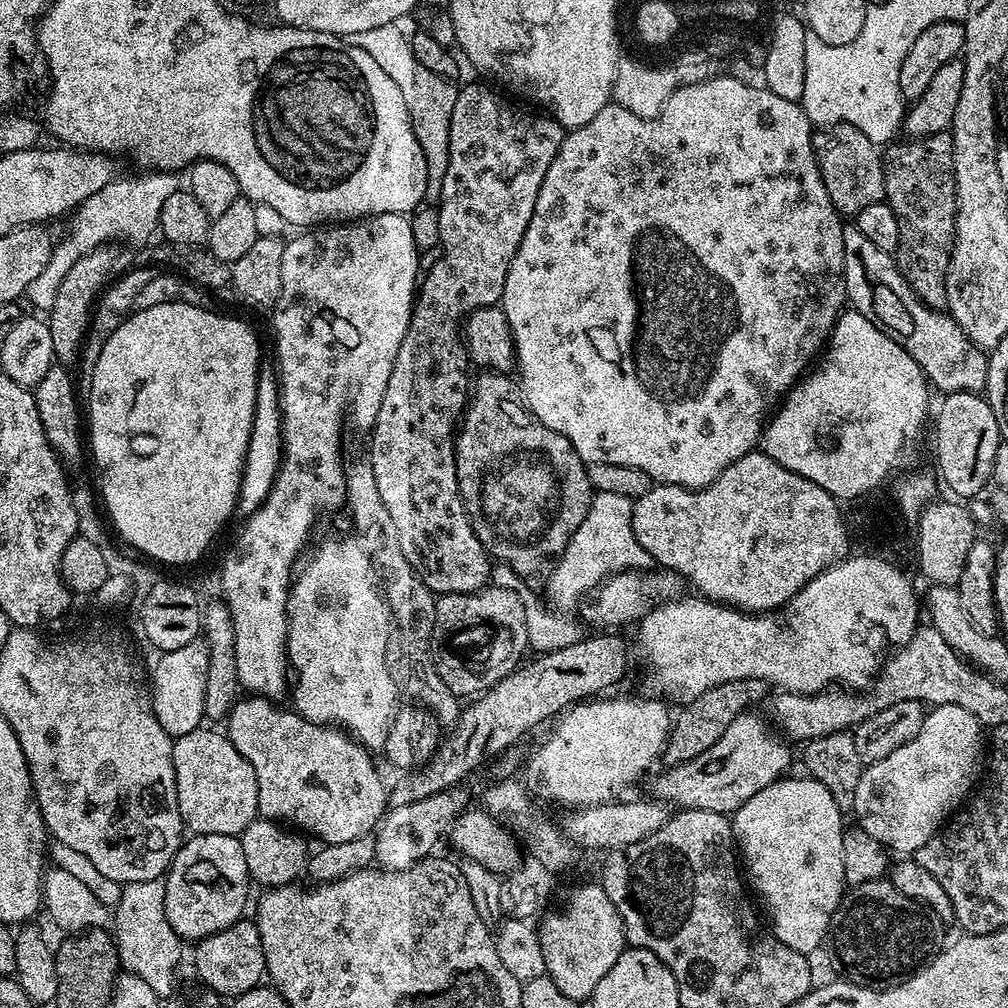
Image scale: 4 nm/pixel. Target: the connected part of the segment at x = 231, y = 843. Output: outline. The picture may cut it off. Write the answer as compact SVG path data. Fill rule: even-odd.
M226 834L193 835L181 843L163 877L166 890L166 918L181 941L199 942L218 930L226 930L245 915L250 877L246 854L235 836Z

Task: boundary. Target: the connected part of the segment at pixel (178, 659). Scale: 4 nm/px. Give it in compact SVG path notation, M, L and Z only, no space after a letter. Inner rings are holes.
M203 639L186 642L186 646L178 646L178 650L160 652L160 661L150 672L150 691L152 709L162 722L162 730L173 738L182 734L190 734L190 730L201 727L205 723L204 699L206 698L206 674L210 670L212 654L209 645Z

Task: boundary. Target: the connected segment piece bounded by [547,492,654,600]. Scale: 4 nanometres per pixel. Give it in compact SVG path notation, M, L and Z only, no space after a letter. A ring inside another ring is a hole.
M596 492L593 495L586 510L586 518L582 518L582 526L574 530L560 559L556 561L547 577L548 588L552 591L554 599L568 600L572 592L580 596L587 588L595 589L613 573L621 570L648 570L653 567L654 561L650 554L646 554L646 550L642 550L642 542L634 538L633 503L632 498L622 497L621 494Z

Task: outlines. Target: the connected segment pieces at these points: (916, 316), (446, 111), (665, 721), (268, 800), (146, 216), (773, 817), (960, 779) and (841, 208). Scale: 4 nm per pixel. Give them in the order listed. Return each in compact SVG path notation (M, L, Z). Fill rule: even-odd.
M845 226L842 230L842 270L844 271L844 294L847 303L858 314L862 314L874 326L878 326L918 362L918 366L924 372L924 379L933 389L940 394L949 392L975 392L983 393L988 386L988 358L989 353L983 348L977 348L968 335L962 331L956 321L943 311L935 312L935 307L929 306L921 300L920 295L913 290L901 274L896 264L896 257L886 250L878 250L874 242L870 242L862 235L862 230L854 226Z
M399 23L377 26L374 30L362 30L354 38L354 42L386 74L394 81L394 86L402 90L402 99L406 102L406 110L410 114L410 122L414 134L418 138L418 146L422 146L422 154L426 158L426 194L425 201L437 199L442 190L442 178L446 178L446 166L450 162L450 114L454 114L454 102L458 91L451 79L444 79L431 70L426 70L414 56L409 37L400 29Z
M591 698L561 712L551 725L552 733L528 760L537 790L548 792L552 800L565 800L572 810L615 801L621 795L620 784L630 787L652 763L661 759L669 738L673 717L668 716L669 705L663 699L604 699L608 698Z
M248 694L237 699L226 717L228 741L250 766L254 766L254 778L258 778L259 815L265 820L295 826L309 837L317 836L324 844L350 842L369 835L390 808L390 792L386 784L384 788L384 780L372 761L373 753L339 727L315 724L291 707L279 708L276 704L279 703L267 696Z
M148 170L144 176L132 176L129 180L112 179L109 184L102 186L98 194L90 194L86 202L82 202L71 213L72 221L68 224L68 233L55 241L52 249L52 257L46 262L46 268L30 282L26 293L26 300L29 300L41 313L47 314L54 306L54 298L58 294L58 285L70 266L78 262L86 254L90 254L96 248L111 245L111 240L125 240L128 244L147 245L153 235L157 235L160 226L160 215L162 205L166 198L174 194L181 187L182 180L176 172L162 172L159 170Z
M781 778L773 782L770 786L766 786L766 790L758 790L758 794L754 794L754 798L750 798L750 802L742 805L730 820L734 844L738 849L739 855L742 857L743 871L750 881L751 891L753 893L756 891L760 895L760 900L764 903L765 910L768 911L769 921L767 920L767 923L770 925L770 931L778 942L782 942L786 947L795 952L807 954L810 950L821 947L825 943L828 928L832 924L832 915L836 913L836 908L840 904L840 897L845 895L846 892L844 863L842 862L842 842L844 841L844 833L846 831L846 820L824 820L824 812L832 810L833 803L834 808L840 808L838 802L834 802L834 794L830 794L826 790L826 786L822 786L816 780L811 778L806 780Z
M935 705L925 715L922 730L906 746L898 746L894 754L886 754L882 762L869 764L861 771L851 811L860 819L862 831L893 853L915 854L977 787L980 732L982 725L962 706Z
M830 124L813 135L812 145L826 194L830 194L830 202L834 202L837 212L852 218L865 206L874 206L884 200L882 152L866 134L862 134L862 130L849 124Z

